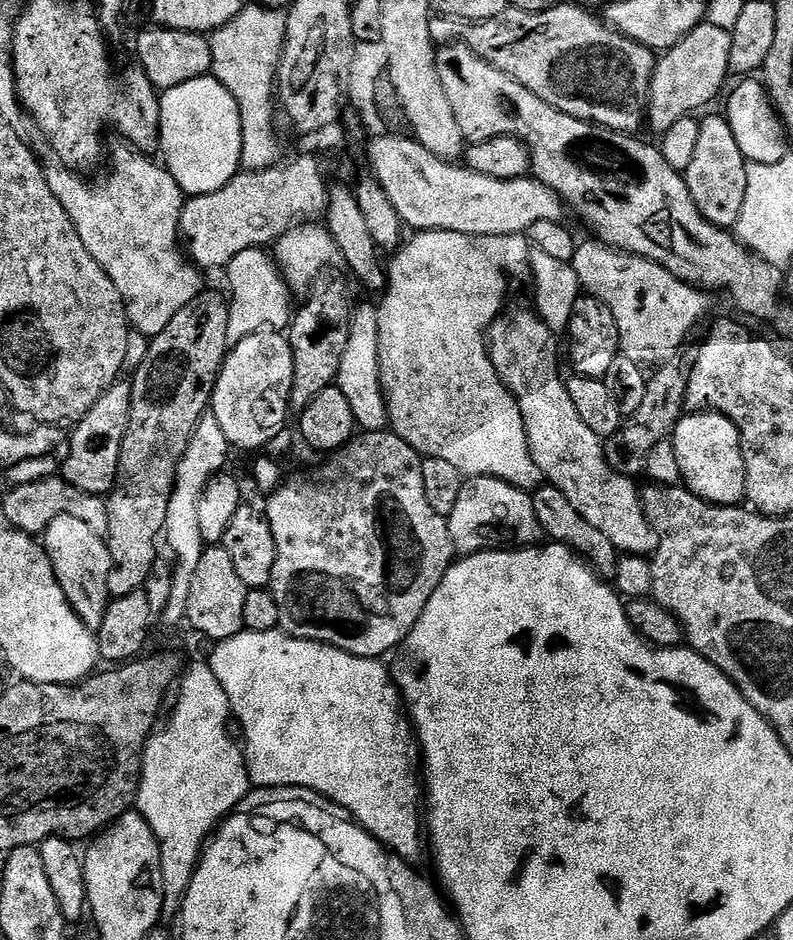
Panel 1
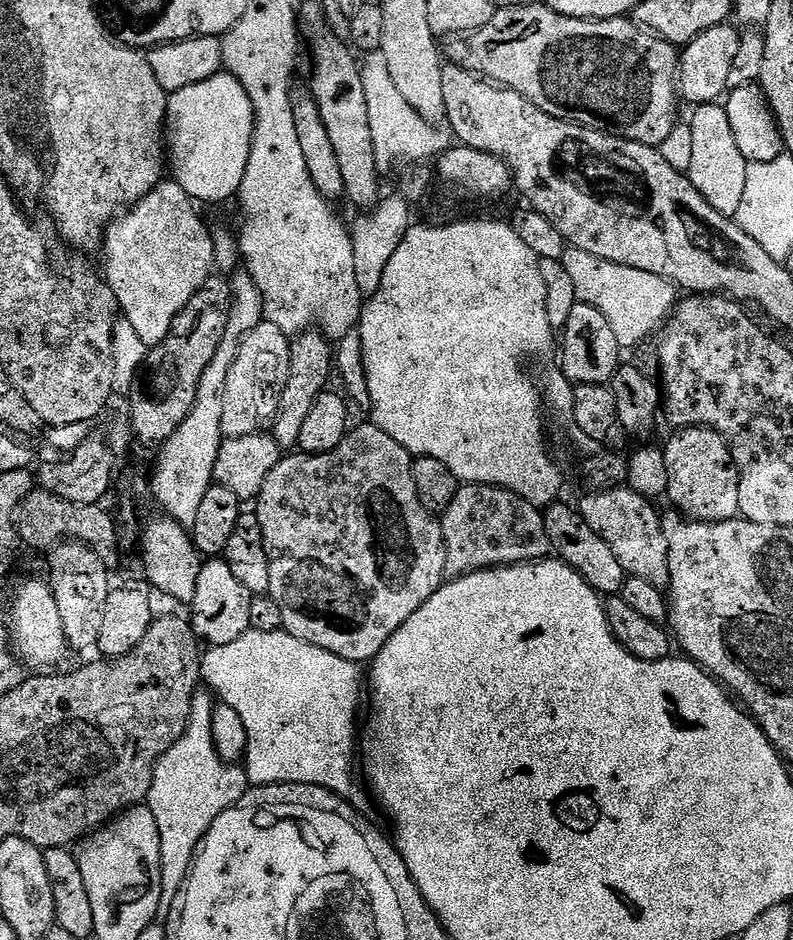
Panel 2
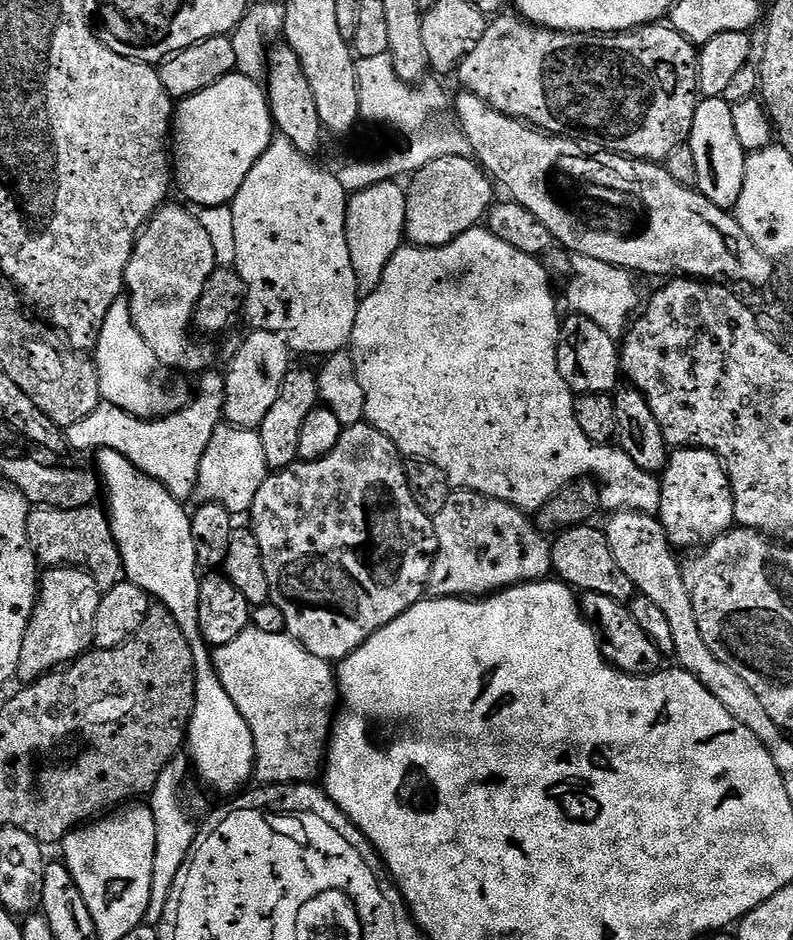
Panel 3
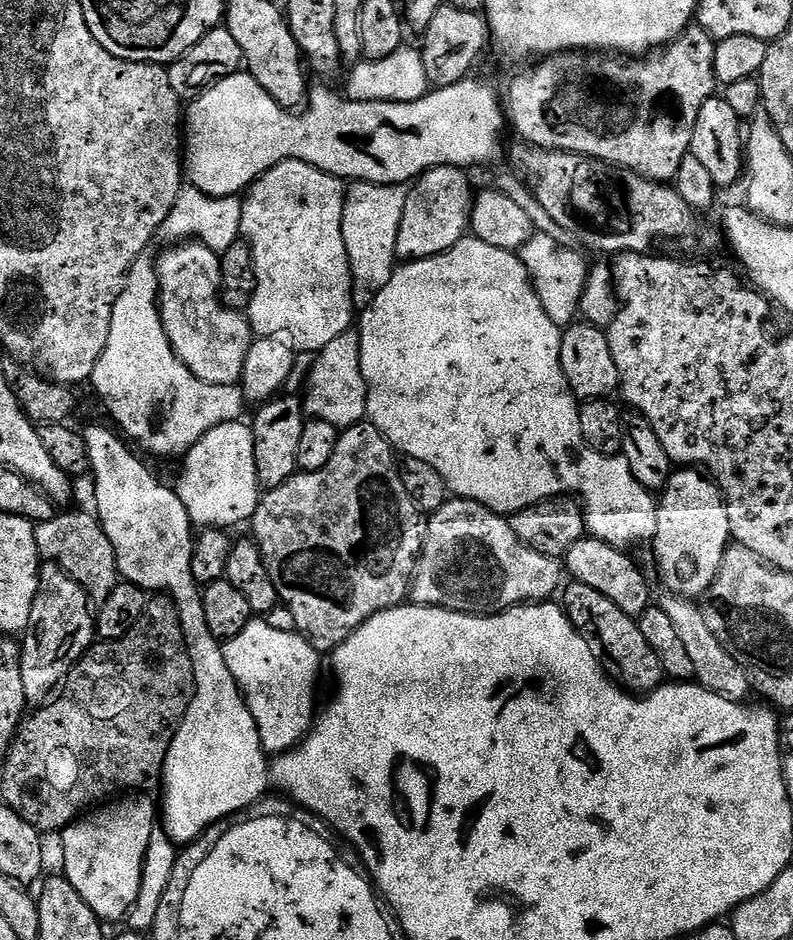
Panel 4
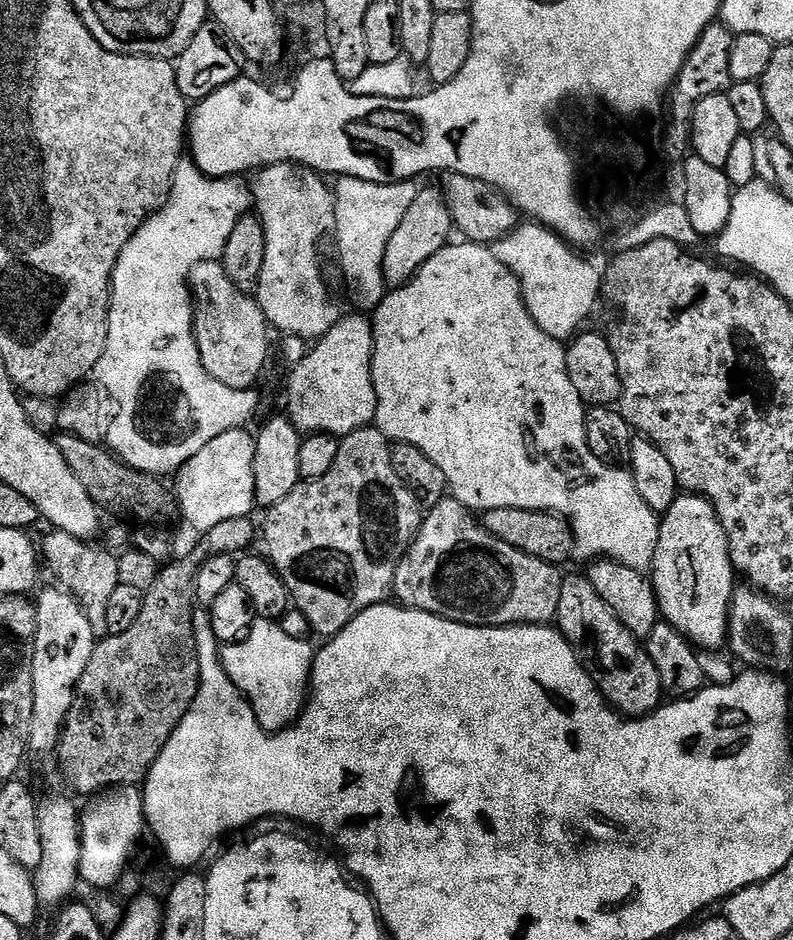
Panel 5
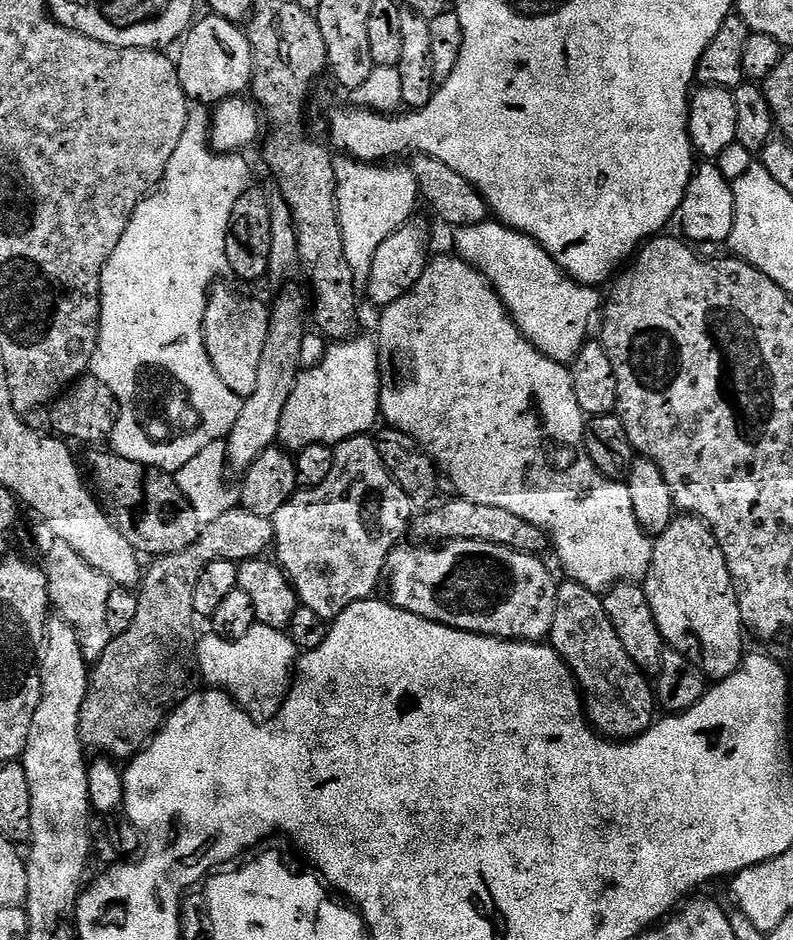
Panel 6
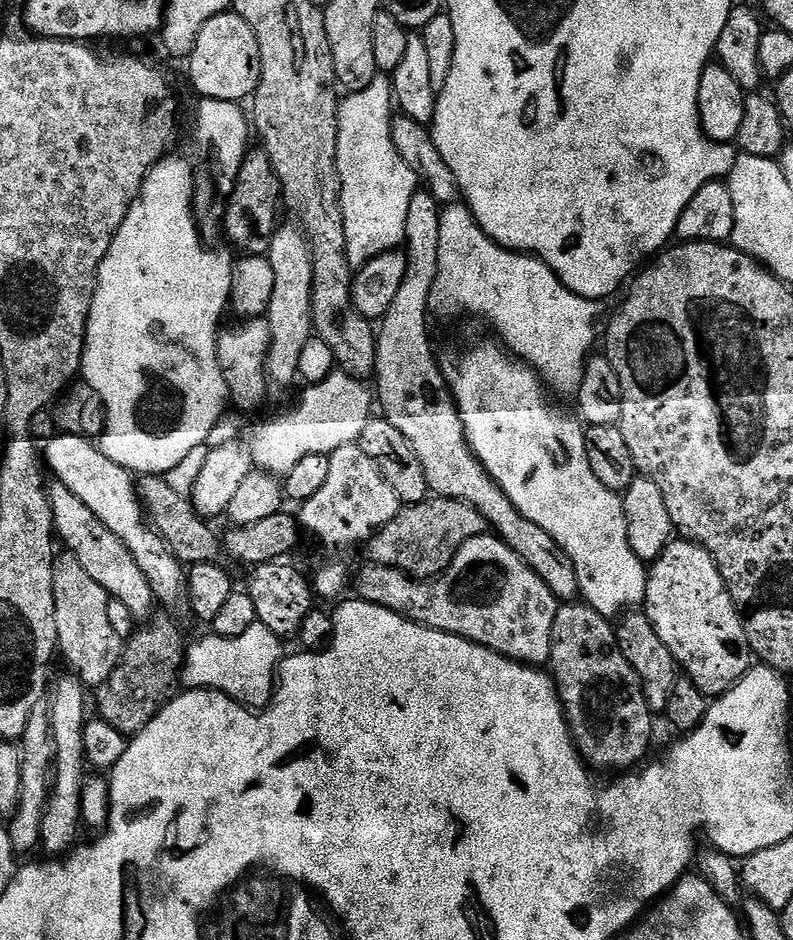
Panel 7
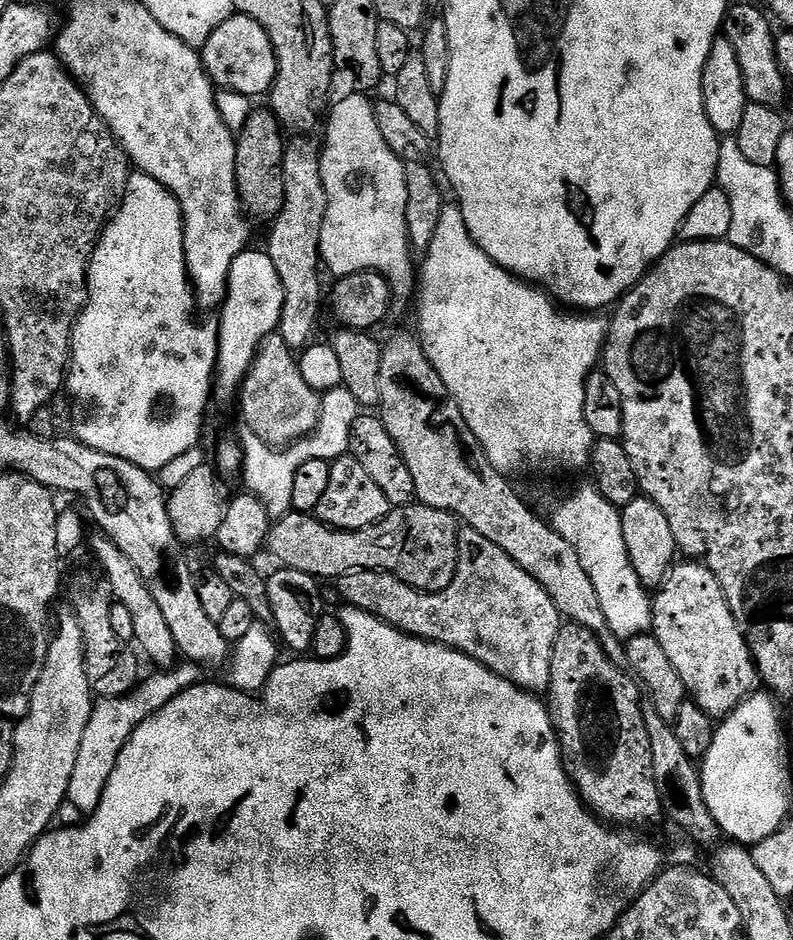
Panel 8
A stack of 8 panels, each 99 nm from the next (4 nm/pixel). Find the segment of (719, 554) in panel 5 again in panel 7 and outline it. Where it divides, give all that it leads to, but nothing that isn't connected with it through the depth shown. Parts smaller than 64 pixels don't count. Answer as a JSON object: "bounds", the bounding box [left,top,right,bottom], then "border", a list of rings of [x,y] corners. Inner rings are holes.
{"bounds":[642,538,753,698],"border":[[[676,538],[664,547],[663,554],[648,568],[646,598],[642,610],[650,618],[658,638],[666,642],[666,650],[674,654],[683,675],[692,680],[704,696],[715,698],[724,695],[746,675],[753,663],[752,649],[748,646],[748,635],[740,612],[732,601],[716,559],[701,544]]]}

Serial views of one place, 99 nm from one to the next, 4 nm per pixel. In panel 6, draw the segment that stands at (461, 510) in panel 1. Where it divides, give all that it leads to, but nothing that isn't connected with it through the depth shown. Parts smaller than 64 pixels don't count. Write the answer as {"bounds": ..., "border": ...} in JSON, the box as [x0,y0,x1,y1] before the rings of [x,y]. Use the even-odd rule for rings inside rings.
{"bounds":[387,540,558,641],"border":[[[450,540],[439,546],[397,546],[390,554],[387,575],[392,576],[390,603],[424,620],[445,624],[479,636],[497,636],[500,640],[543,641],[551,637],[554,610],[558,598],[558,580],[543,564],[540,556],[522,554],[513,548],[498,546],[489,540]]]}

